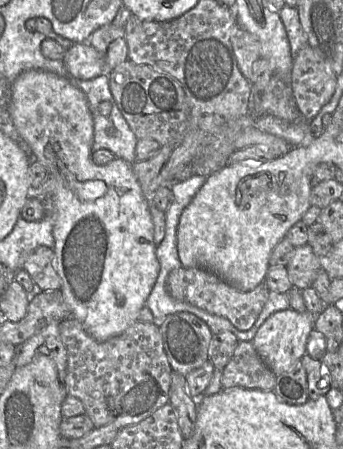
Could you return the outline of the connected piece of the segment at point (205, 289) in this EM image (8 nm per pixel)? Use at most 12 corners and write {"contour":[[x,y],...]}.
{"contour":[[207,269],[169,273],[178,301],[228,319],[255,324],[270,292],[264,281],[240,291]]}

